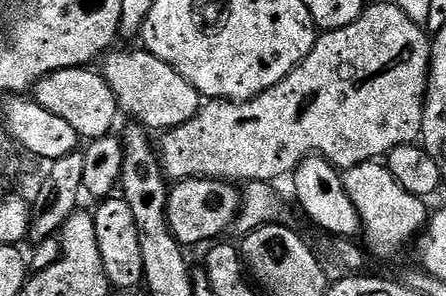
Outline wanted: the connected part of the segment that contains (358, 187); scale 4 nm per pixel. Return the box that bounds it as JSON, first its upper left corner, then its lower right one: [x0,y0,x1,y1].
[342,162,429,259]

